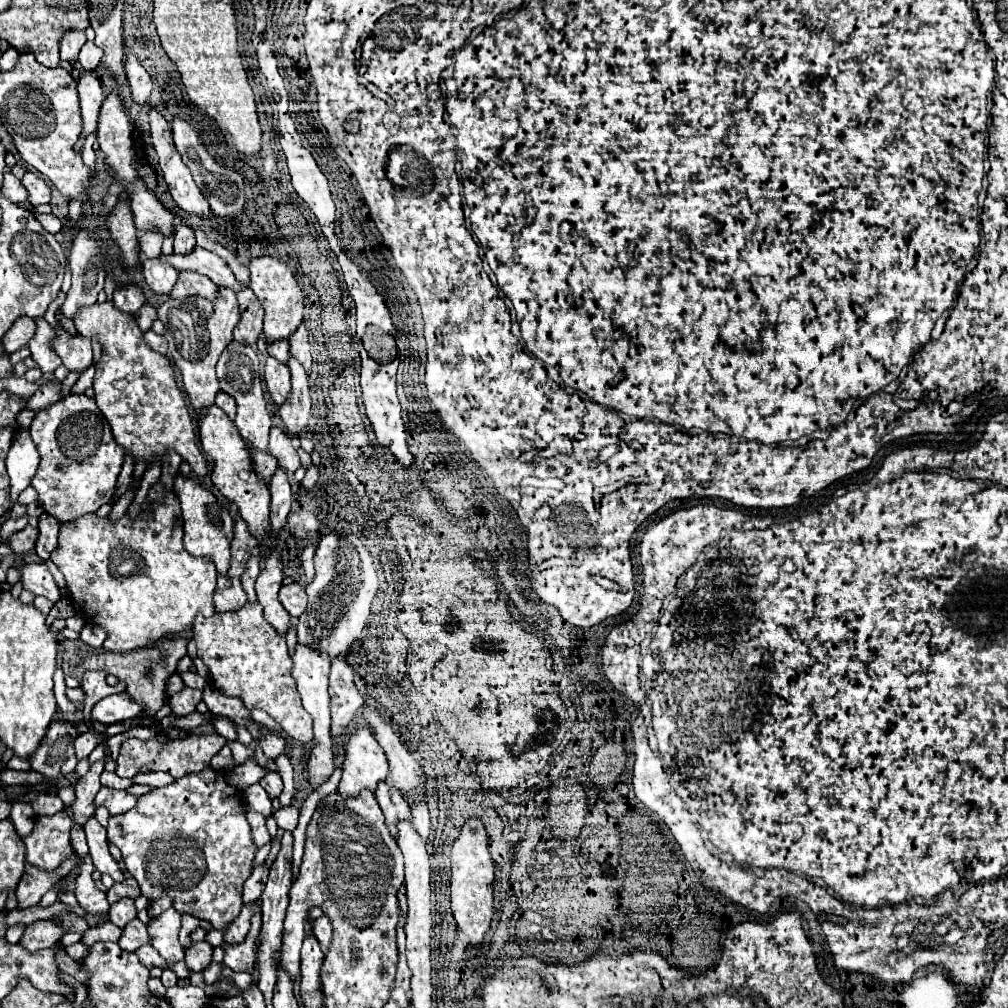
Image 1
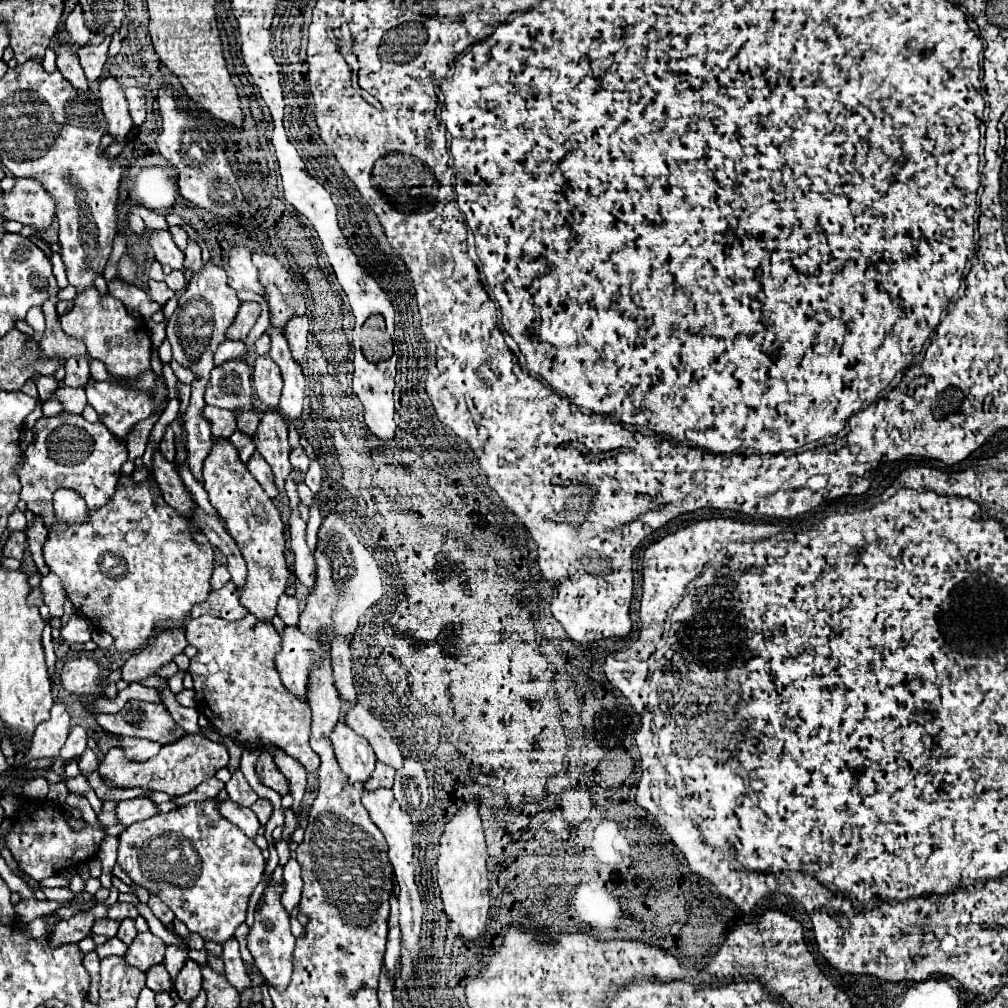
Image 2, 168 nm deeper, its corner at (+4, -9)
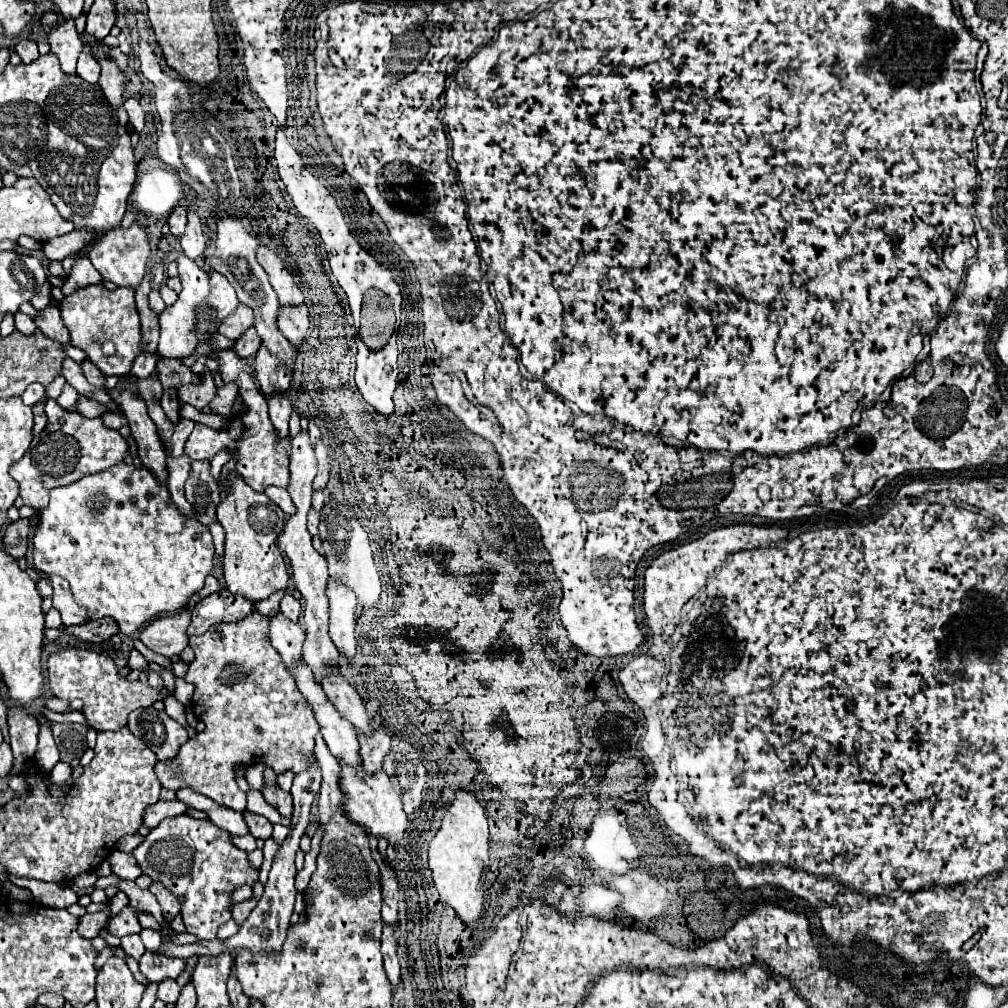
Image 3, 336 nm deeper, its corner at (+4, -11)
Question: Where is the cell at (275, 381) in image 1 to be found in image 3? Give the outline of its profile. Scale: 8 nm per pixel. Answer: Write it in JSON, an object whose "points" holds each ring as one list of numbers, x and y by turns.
{"points":[[260,346,260,350,256,352,254,376,256,376,258,386,260,386,264,396,284,394,290,388,290,374,288,374,288,370,264,346]]}

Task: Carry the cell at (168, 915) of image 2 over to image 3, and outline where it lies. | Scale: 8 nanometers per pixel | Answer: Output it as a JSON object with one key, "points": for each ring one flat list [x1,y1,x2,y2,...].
{"points":[[152,882,148,890,156,896,158,904,162,906,162,914,164,914,166,922,172,922,172,918,176,918,180,914,180,902,178,902,178,898,170,890,166,890,160,882]]}

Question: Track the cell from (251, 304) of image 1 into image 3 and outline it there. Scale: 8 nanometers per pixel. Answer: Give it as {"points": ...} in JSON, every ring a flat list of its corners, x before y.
{"points":[[240,304,238,310,232,312,230,318,226,318,226,322,220,324,218,332,230,340,238,340,252,324,254,324,254,312,248,306]]}

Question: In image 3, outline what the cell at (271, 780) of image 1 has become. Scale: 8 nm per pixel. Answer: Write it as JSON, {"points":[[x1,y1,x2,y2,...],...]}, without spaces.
{"points":[[248,810,244,812,244,816,246,816,246,822,250,826,250,834,252,836,262,838,262,840,272,836,272,822,268,818,264,818,260,814,254,814,254,812,248,812]]}

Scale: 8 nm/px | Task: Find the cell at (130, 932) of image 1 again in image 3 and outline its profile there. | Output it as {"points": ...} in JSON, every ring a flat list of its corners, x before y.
{"points":[[146,950,142,958,138,960,140,972,150,980,150,982,160,982,164,978,178,978,178,974,184,970,186,960,180,958,168,958,164,954,154,954]]}

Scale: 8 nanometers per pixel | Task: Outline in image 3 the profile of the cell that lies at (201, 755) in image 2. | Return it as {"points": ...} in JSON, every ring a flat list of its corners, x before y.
{"points":[[256,610,246,618,232,624,218,624,206,630,206,634,190,636,190,646,196,658,190,662,190,668,184,676,186,682,196,686,192,696,192,710,198,720,206,724,208,730,198,732,186,744,180,746,178,756,156,762,154,772,166,790,192,788,214,802,240,810,246,810,246,793,236,784,234,766,236,764,258,764,264,762,274,772,302,772,310,768,310,758,314,756,314,736,318,732,318,722,314,722,314,712,302,694,298,694,298,686,294,686,294,678,286,672,280,662,278,652,272,648,268,638,270,618,258,614]]}

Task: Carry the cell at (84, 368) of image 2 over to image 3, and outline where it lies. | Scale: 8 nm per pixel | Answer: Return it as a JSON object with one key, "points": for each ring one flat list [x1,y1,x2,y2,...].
{"points":[[84,360,84,362,80,362,80,368,82,368,82,374,86,376,86,380,90,384,94,384,94,386,102,386,104,384,104,374,92,362]]}

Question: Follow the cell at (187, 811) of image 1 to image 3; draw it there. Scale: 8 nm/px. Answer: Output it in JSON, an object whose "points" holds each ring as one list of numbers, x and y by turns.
{"points":[[188,814,166,818,144,836,132,856,142,874,178,896,186,932,202,940,216,938,218,928,232,920,232,892,240,886,254,886,258,880,258,868,248,860,248,852,236,848,232,836,214,826,210,818,196,820]]}

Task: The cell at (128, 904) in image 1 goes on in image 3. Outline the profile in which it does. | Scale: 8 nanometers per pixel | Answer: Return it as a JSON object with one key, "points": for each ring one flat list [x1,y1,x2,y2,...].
{"points":[[130,934,130,936,126,936,126,938,122,938,122,950,126,952,126,954,130,954,132,958,140,958,142,954,144,954,144,944,142,944,142,940,140,940,140,936,138,934]]}

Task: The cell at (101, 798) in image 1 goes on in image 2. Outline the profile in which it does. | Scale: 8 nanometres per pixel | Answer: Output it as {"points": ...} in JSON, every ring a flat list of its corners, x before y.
{"points":[[134,798,134,800,122,800,116,806,116,814,118,820,124,826,132,826,136,822,142,822,150,816,156,816,160,810,156,806,156,802,152,802,150,798]]}

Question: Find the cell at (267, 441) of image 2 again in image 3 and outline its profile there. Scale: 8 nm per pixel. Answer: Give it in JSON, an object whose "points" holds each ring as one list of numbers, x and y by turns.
{"points":[[278,394,268,398,268,410,270,410,270,422,278,438,288,438,288,420,292,414,292,402,284,394]]}

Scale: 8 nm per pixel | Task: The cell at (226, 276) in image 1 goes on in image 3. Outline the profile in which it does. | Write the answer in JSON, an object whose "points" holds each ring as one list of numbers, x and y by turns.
{"points":[[188,212,188,226,186,232,180,240,182,244,182,252,190,258,190,260,198,260,204,254,204,246,206,246,206,238,202,234,202,224,200,218,194,212]]}

